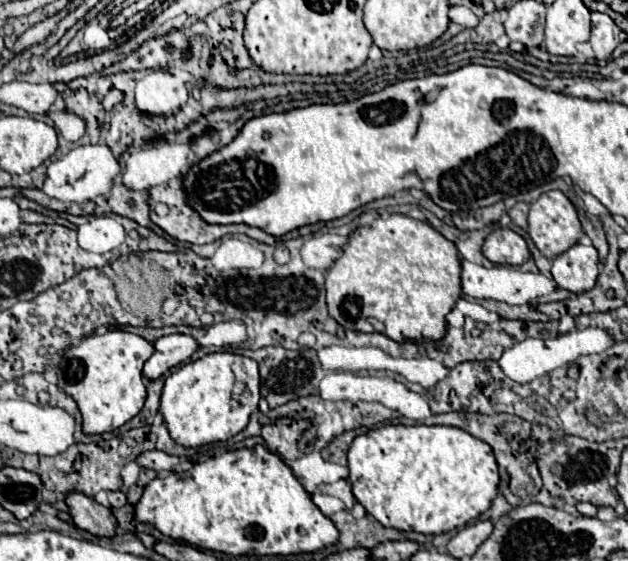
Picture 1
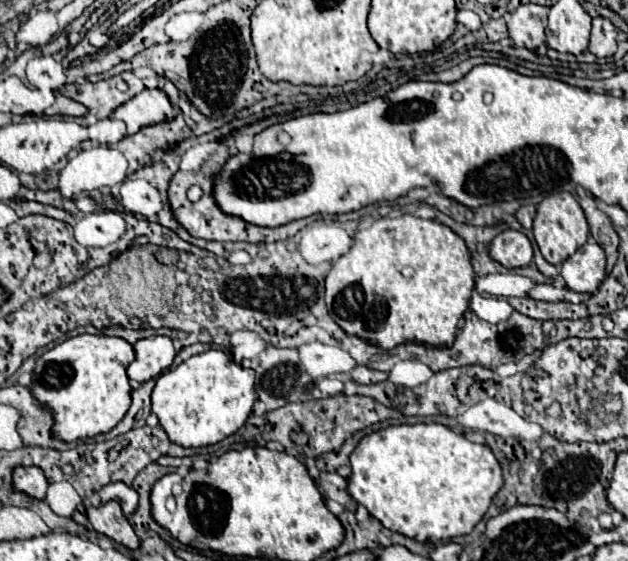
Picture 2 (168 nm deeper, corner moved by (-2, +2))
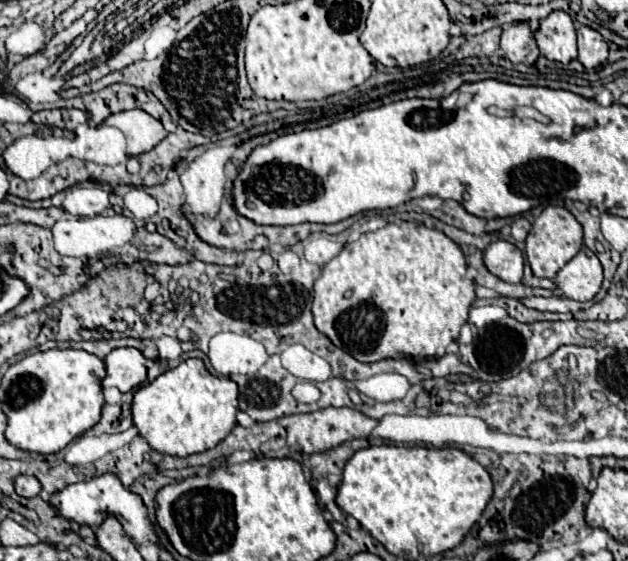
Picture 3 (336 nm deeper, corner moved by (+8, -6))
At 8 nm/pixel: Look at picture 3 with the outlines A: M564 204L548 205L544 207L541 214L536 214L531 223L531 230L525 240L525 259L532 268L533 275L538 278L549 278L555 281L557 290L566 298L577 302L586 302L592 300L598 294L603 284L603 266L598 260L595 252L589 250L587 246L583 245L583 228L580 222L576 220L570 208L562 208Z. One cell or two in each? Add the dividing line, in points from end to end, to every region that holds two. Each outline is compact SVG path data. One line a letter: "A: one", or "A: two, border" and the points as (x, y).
A: two, border (583, 245), (557, 272), (555, 280)

